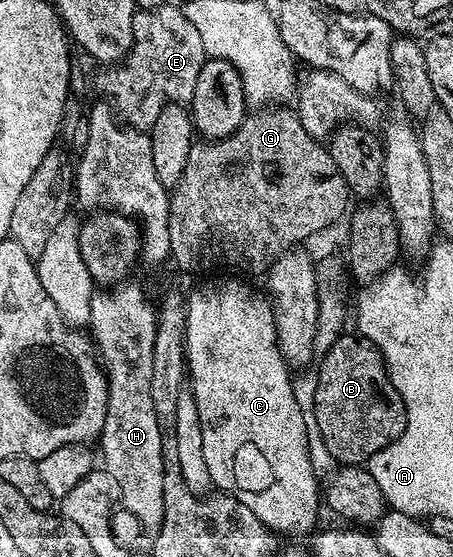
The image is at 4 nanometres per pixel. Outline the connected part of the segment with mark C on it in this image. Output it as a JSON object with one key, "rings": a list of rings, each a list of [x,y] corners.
{"rings":[[[225,275],[220,279],[209,279],[202,289],[197,289],[193,294],[187,297],[187,308],[185,310],[185,359],[187,362],[187,385],[193,394],[195,399],[195,407],[199,411],[199,427],[203,427],[203,459],[207,459],[207,471],[211,471],[211,479],[214,486],[220,492],[228,493],[230,497],[239,499],[239,503],[243,503],[243,507],[249,508],[251,511],[255,511],[255,515],[268,529],[272,529],[274,533],[278,535],[284,535],[284,533],[309,533],[314,532],[313,524],[317,521],[317,504],[320,506],[323,501],[322,494],[319,492],[319,485],[317,489],[317,481],[319,481],[319,475],[311,467],[311,455],[309,454],[309,448],[307,447],[307,427],[303,423],[303,411],[299,407],[299,403],[295,399],[295,391],[293,390],[294,378],[291,376],[291,370],[286,365],[283,355],[279,351],[277,346],[277,332],[275,331],[275,315],[273,314],[273,306],[264,292],[256,293],[251,286],[245,281],[236,281],[236,276]]]}

